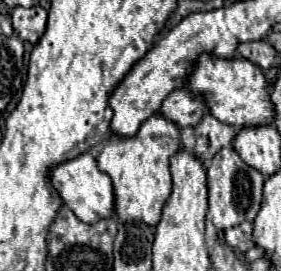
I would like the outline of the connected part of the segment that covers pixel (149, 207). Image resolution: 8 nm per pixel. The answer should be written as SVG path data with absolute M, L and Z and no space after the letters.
M162 113L152 115L146 119L138 133L132 137L110 135L104 143L104 149L98 157L98 167L110 175L116 193L116 219L124 223L144 221L146 225L154 227L160 221L162 207L172 193L172 179L170 179L170 157L178 153L182 147L180 141L180 127L166 119Z

